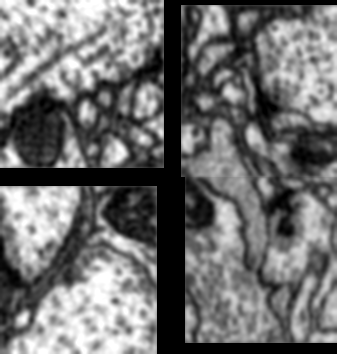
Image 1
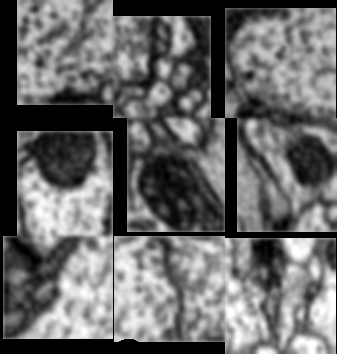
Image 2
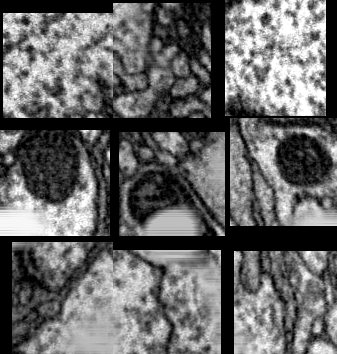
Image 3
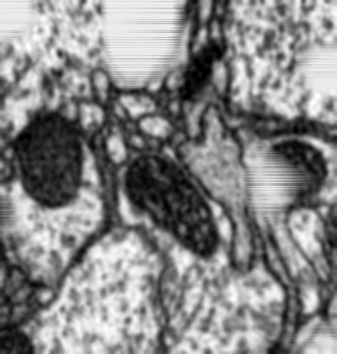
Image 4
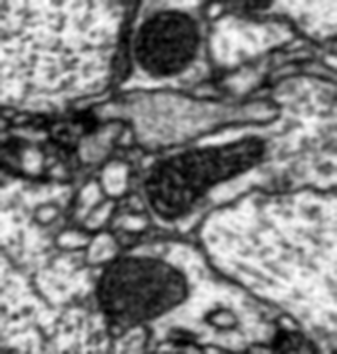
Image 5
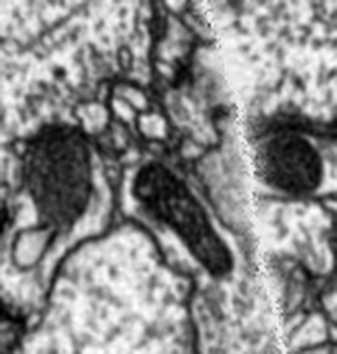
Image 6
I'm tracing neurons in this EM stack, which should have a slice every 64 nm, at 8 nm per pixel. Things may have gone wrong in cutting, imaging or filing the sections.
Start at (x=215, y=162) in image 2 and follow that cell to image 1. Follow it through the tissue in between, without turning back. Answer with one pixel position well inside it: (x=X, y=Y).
(x=219, y=168)

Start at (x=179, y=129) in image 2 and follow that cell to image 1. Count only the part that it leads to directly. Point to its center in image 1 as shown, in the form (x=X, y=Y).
(x=189, y=139)

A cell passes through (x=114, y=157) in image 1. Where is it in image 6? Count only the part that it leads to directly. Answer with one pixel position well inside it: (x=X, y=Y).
(x=119, y=131)

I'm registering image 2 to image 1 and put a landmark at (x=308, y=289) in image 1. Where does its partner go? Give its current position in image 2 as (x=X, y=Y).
(x=289, y=300)

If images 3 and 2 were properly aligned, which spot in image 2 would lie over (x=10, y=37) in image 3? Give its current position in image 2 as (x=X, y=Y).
(x=31, y=17)

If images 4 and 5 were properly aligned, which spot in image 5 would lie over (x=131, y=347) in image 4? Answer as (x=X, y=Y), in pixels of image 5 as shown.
(x=325, y=229)

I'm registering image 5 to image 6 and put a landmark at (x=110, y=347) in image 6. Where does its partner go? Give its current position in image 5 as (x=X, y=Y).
(x=312, y=258)

